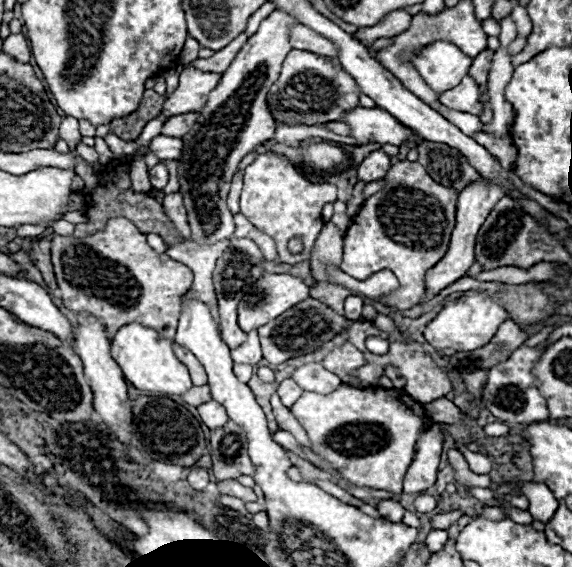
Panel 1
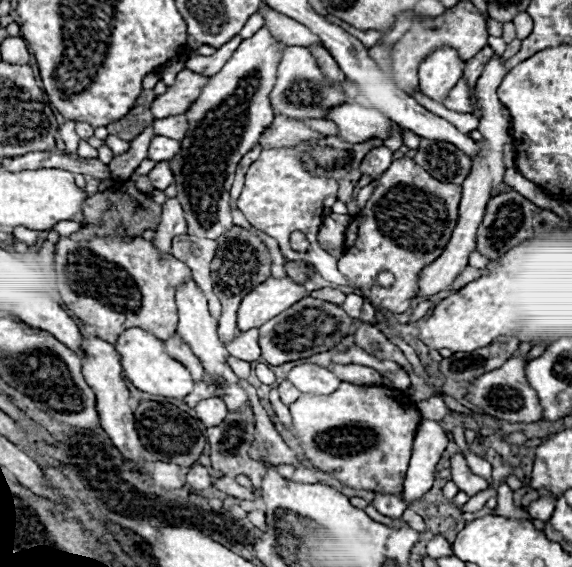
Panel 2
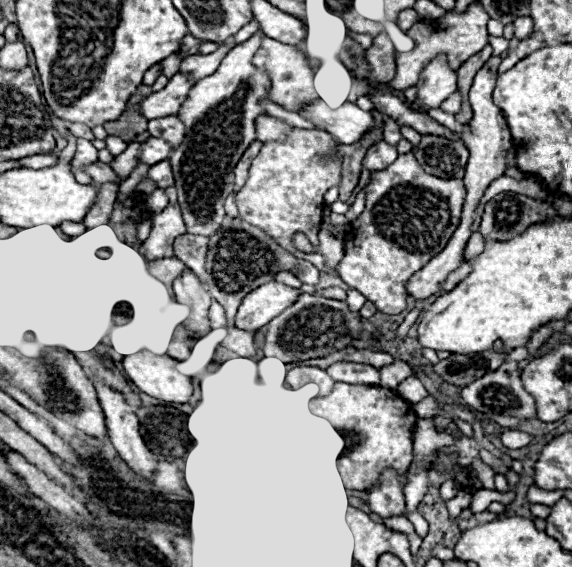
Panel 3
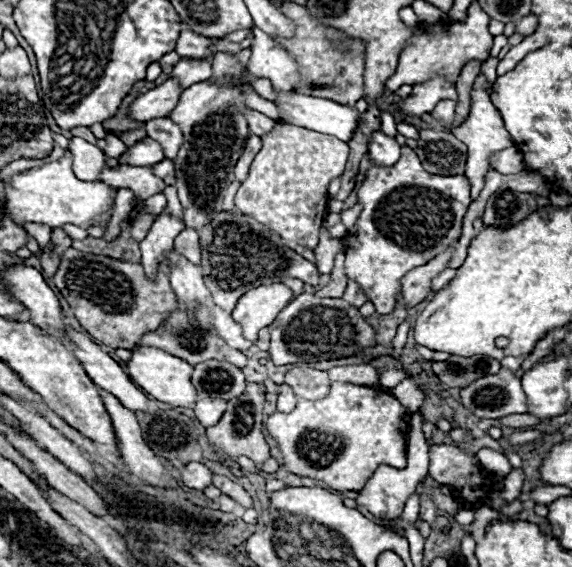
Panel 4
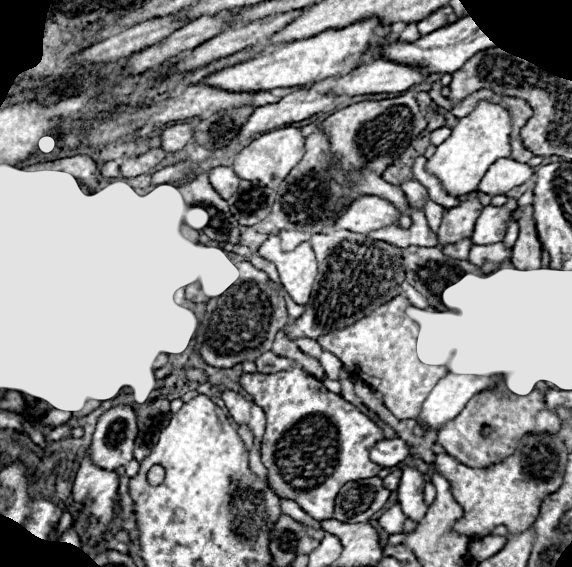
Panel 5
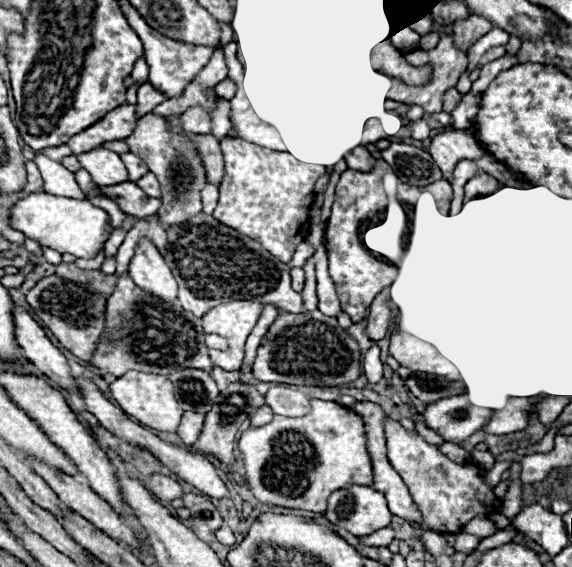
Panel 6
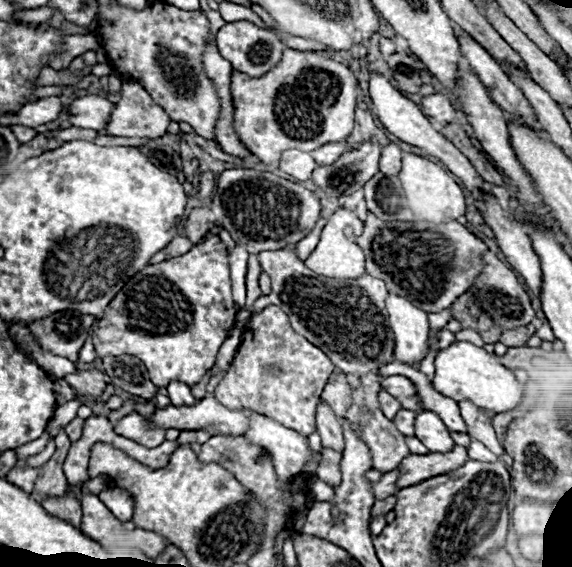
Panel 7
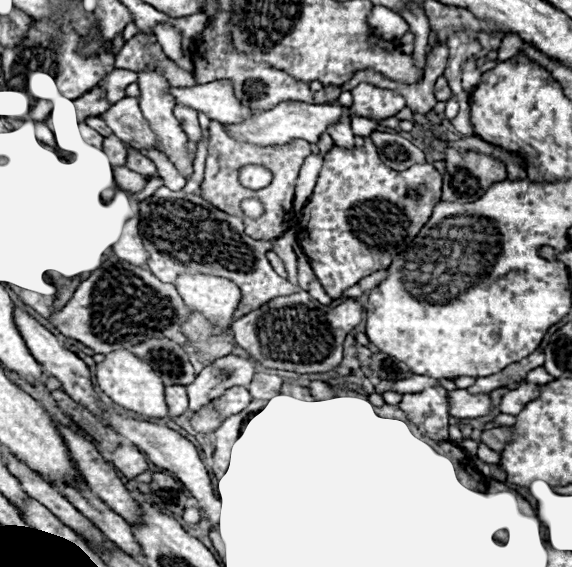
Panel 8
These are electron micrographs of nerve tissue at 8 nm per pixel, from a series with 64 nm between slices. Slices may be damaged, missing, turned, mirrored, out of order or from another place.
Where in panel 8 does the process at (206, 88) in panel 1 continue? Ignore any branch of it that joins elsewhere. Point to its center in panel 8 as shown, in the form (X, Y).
(94, 104)

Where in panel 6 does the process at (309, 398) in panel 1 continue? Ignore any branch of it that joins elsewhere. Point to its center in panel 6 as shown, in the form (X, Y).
(297, 463)

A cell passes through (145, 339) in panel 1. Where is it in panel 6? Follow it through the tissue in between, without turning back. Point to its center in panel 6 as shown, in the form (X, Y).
(149, 398)

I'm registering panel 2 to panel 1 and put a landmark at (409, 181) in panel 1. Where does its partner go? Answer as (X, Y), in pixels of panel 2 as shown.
(409, 181)

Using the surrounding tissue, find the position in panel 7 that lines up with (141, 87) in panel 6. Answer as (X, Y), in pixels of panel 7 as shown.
(380, 501)

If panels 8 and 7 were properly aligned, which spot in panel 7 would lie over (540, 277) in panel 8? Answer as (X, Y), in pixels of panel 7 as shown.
(7, 228)

